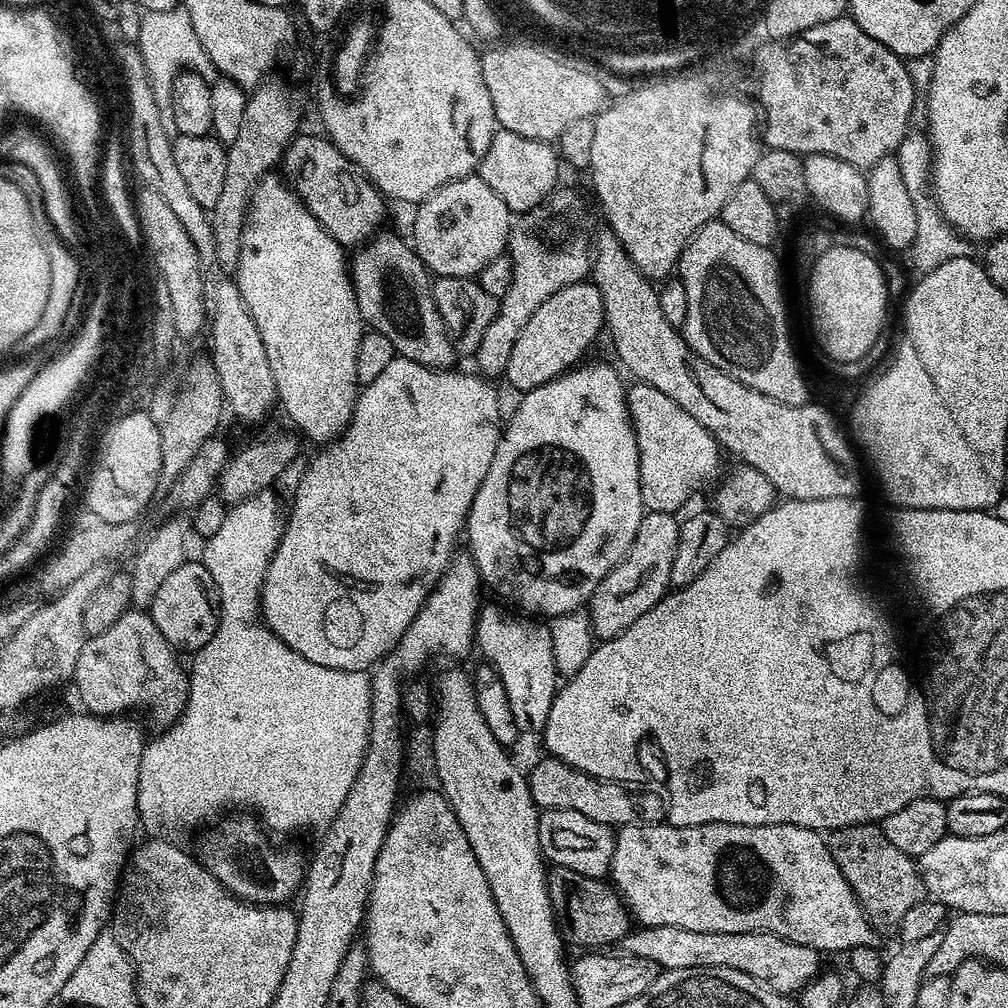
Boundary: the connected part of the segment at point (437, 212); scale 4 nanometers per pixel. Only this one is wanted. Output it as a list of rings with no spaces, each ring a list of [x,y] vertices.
[[[478,174],[442,185],[415,212],[416,221],[412,224],[411,239],[424,267],[436,276],[479,277],[480,271],[490,266],[494,258],[505,255],[508,238],[514,227],[514,213],[506,206],[506,202],[502,202],[502,198],[498,198],[498,194],[494,194],[494,190],[490,190],[490,186],[486,186],[486,182]]]

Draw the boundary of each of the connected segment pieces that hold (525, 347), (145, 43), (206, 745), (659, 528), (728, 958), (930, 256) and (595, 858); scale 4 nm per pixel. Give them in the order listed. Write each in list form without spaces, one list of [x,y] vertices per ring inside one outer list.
[[[591,282],[566,286],[558,290],[558,294],[550,294],[550,298],[534,310],[534,318],[526,322],[522,334],[518,334],[518,342],[514,342],[504,376],[517,388],[517,393],[533,392],[538,386],[575,369],[585,359],[583,356],[595,342],[596,335],[603,333],[605,328],[602,294],[598,294],[598,286]]]
[[[182,6],[161,12],[144,12],[140,18],[138,47],[150,86],[154,92],[160,92],[160,100],[172,100],[172,82],[182,70],[204,74],[210,68],[202,42],[198,42],[198,34],[194,34],[194,26],[190,26],[190,14],[186,14]]]
[[[265,490],[246,498],[242,502],[228,508],[226,518],[219,528],[218,534],[207,537],[203,541],[204,556],[202,562],[206,570],[210,570],[210,578],[214,578],[220,621],[214,630],[214,638],[206,642],[191,657],[192,668],[188,678],[188,704],[184,712],[171,728],[161,731],[157,740],[147,741],[144,753],[140,759],[140,777],[138,778],[138,794],[136,795],[136,810],[139,823],[148,834],[172,834],[183,828],[192,828],[203,822],[207,816],[212,816],[216,808],[223,804],[245,804],[248,808],[256,808],[255,815],[265,829],[276,832],[300,832],[303,828],[327,829],[332,819],[340,812],[342,802],[346,802],[346,794],[350,794],[350,786],[354,786],[358,770],[362,766],[362,758],[368,749],[368,726],[370,724],[370,694],[372,693],[372,677],[368,672],[358,670],[334,670],[330,666],[318,666],[318,662],[310,662],[310,658],[302,658],[282,638],[278,638],[268,629],[262,619],[260,610],[260,592],[264,588],[266,570],[270,566],[272,556],[280,544],[282,535],[282,512],[276,501],[275,491]]]
[[[645,511],[630,550],[626,550],[626,554],[612,567],[610,574],[606,574],[602,582],[598,582],[586,605],[597,641],[612,640],[622,634],[669,591],[670,566],[674,566],[674,550],[678,548],[681,525],[681,521],[676,519],[671,512]]]
[[[640,926],[623,936],[618,941],[621,953],[637,956],[638,958],[650,958],[661,970],[673,968],[674,970],[686,970],[687,968],[733,968],[742,974],[750,974],[760,984],[766,985],[770,990],[778,994],[791,997],[793,994],[803,993],[804,987],[817,976],[821,975],[821,953],[815,952],[810,946],[802,946],[782,938],[778,934],[769,932],[747,932],[746,934],[706,934],[702,930],[682,930],[678,926]]]
[[[909,131],[904,141],[895,153],[898,166],[902,170],[902,178],[910,190],[910,198],[914,202],[914,210],[918,214],[918,230],[910,249],[912,264],[917,268],[917,273],[923,274],[938,270],[942,262],[950,262],[954,258],[962,258],[969,255],[969,241],[961,236],[948,220],[940,212],[940,207],[930,195],[930,173],[932,170],[932,145],[923,131]]]
[[[543,809],[538,818],[538,842],[543,859],[557,868],[574,870],[581,878],[604,878],[611,873],[616,832],[609,825],[586,818],[586,814],[578,814],[578,810]]]

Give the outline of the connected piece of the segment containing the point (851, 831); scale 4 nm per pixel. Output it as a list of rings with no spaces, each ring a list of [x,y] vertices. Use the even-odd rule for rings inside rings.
[[[875,823],[831,829],[827,842],[838,870],[842,870],[842,878],[850,882],[850,890],[854,890],[870,926],[881,934],[895,933],[910,906],[926,896],[917,861],[893,846],[883,827]]]

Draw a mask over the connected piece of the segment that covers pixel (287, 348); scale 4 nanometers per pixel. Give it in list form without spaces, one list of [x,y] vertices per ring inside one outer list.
[[[275,175],[263,176],[252,191],[234,279],[258,326],[258,334],[262,334],[262,346],[266,346],[266,358],[270,358],[270,370],[274,373],[279,407],[284,407],[285,414],[316,446],[324,446],[348,427],[356,408],[358,342],[364,336],[366,325],[360,319],[345,249],[316,221],[295,191]]]

